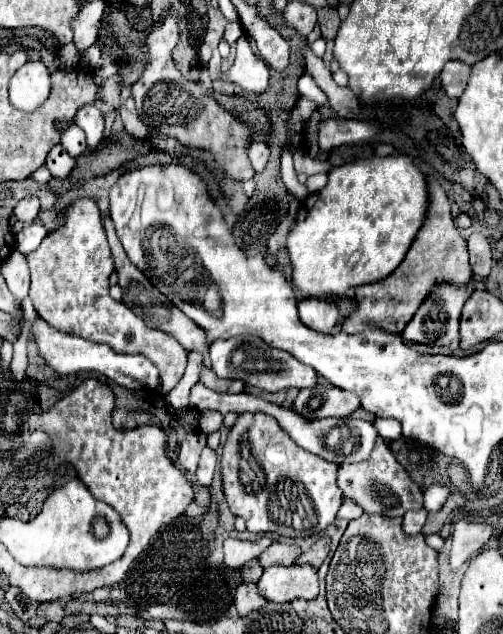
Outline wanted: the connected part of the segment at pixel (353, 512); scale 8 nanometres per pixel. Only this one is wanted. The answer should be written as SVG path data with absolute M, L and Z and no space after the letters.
M344 502L342 504L342 508L340 508L340 512L338 512L338 518L344 518L344 520L354 520L354 518L360 518L364 512L362 512L362 508L358 506L358 504L354 504L354 502Z

